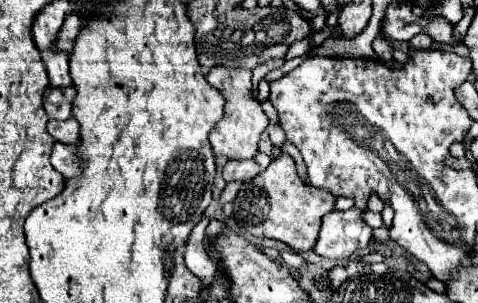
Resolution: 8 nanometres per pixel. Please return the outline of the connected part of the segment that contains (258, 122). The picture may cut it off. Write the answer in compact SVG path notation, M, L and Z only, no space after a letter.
M212 67L212 71L208 71L206 75L206 81L212 87L216 87L226 99L224 117L216 123L214 131L210 133L212 151L216 155L224 155L228 159L252 159L258 151L258 139L260 133L268 127L268 117L252 95L250 79L252 79L250 69L232 69L232 67Z

